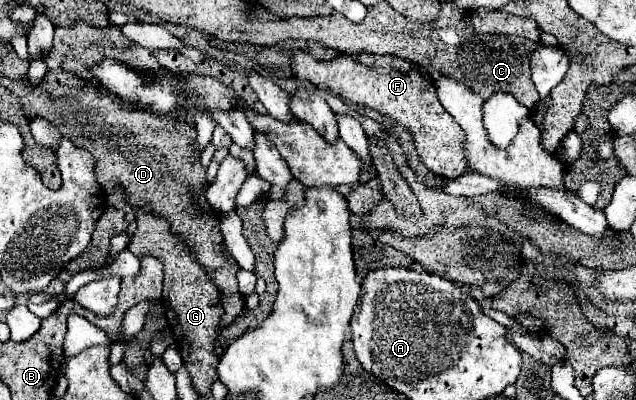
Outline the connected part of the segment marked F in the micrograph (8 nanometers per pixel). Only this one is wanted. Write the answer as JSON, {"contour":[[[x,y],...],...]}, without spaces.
{"contour":[[[294,50],[292,76],[298,80],[310,80],[316,86],[326,86],[338,98],[352,104],[364,104],[406,128],[412,134],[420,162],[436,176],[458,178],[464,174],[466,162],[460,154],[462,128],[458,128],[456,120],[442,108],[434,82],[418,64],[392,54],[366,52],[340,54],[332,60],[316,60],[306,50]]]}

